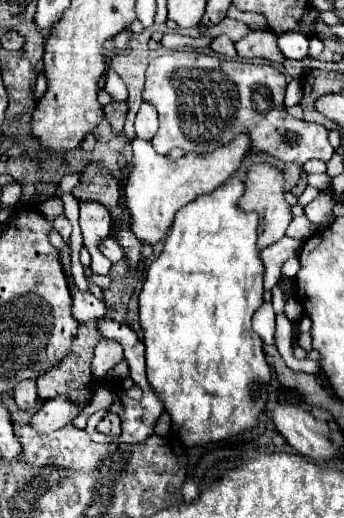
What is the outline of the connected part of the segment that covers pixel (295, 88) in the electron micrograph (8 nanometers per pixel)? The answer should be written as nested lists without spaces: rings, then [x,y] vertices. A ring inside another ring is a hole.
[[[291,80],[287,86],[287,94],[285,94],[285,106],[295,106],[299,104],[303,98],[303,88],[299,80]]]

